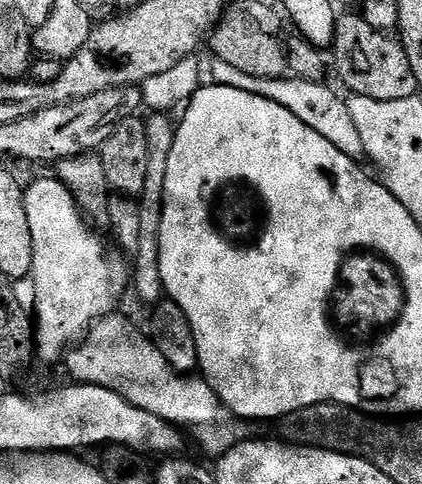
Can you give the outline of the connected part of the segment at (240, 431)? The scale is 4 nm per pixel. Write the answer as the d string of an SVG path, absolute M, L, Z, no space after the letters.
M114 315L109 319L97 322L89 330L84 343L69 350L64 365L70 368L70 373L74 376L71 378L75 382L83 385L99 385L105 389L116 391L124 399L128 399L128 403L156 415L161 421L167 421L170 425L181 427L188 434L188 437L188 432L190 432L191 439L211 459L223 457L228 451L232 451L232 447L239 445L240 442L251 440L251 422L235 417L228 407L224 407L222 400L215 395L212 387L207 381L203 381L201 376L187 375L174 370L168 363L168 359L164 359L164 355L160 355L160 351L156 351L153 341L143 330L141 333L136 326L129 325L124 318L118 316Z

